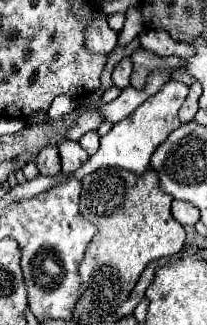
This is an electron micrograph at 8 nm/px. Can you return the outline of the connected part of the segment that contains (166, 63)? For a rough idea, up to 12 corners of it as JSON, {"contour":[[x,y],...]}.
{"contour":[[137,48],[133,62],[131,86],[141,90],[153,72],[175,70],[181,58],[161,58]]}

